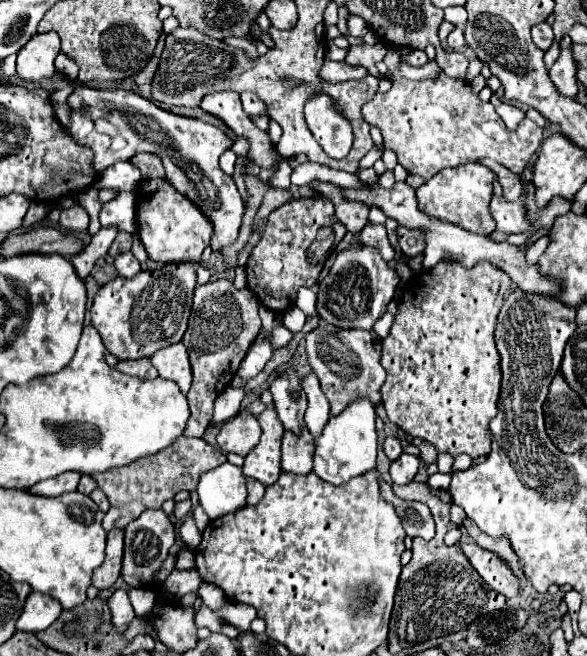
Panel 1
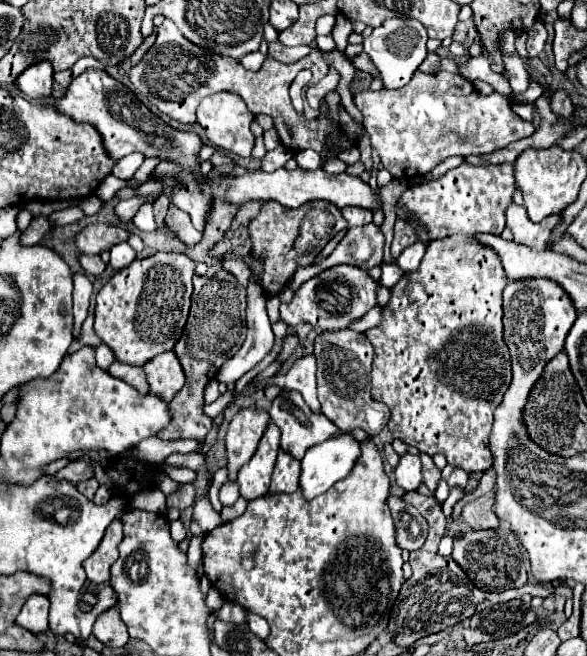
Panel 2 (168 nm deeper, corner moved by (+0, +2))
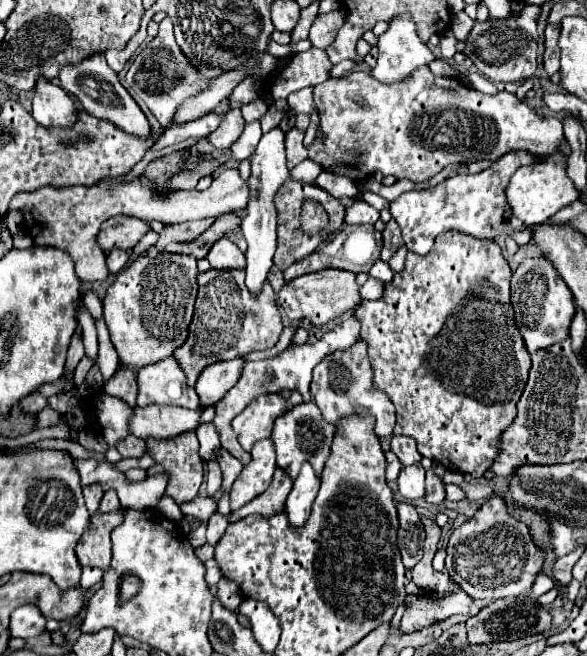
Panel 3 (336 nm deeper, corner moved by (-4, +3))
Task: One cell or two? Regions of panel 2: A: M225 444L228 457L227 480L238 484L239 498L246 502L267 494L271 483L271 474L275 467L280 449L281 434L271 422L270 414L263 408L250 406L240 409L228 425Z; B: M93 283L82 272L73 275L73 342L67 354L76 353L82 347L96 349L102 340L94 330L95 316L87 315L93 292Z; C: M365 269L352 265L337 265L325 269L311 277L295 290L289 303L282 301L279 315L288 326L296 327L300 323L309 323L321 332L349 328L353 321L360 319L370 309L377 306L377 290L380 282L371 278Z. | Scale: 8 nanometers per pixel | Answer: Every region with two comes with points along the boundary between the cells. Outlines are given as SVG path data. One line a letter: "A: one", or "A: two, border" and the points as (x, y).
A: two, border (271, 422), (259, 438), (252, 456), (237, 471), (236, 481)
B: two, border (87, 315), (81, 324), (78, 338), (73, 340)
C: one

